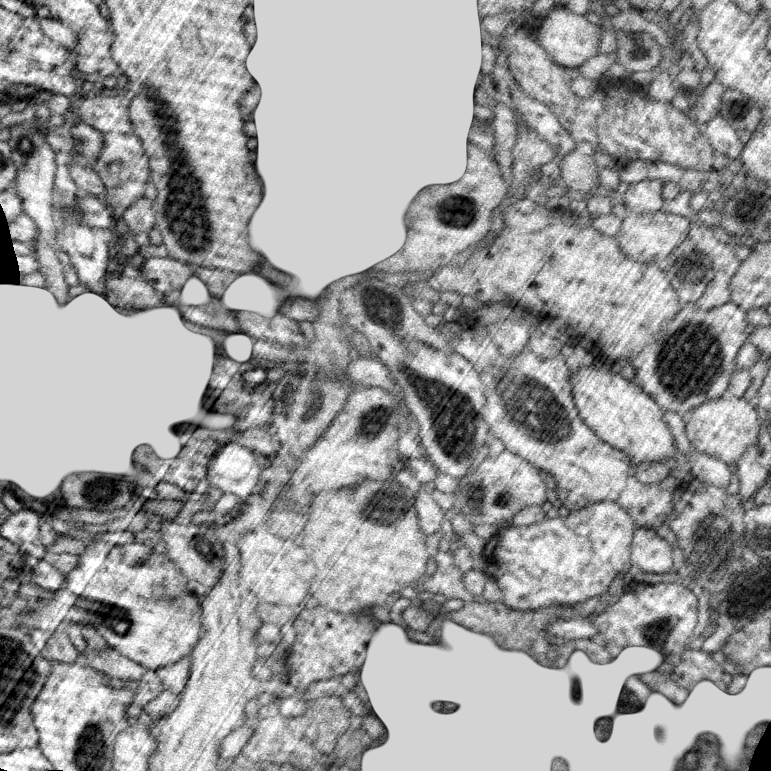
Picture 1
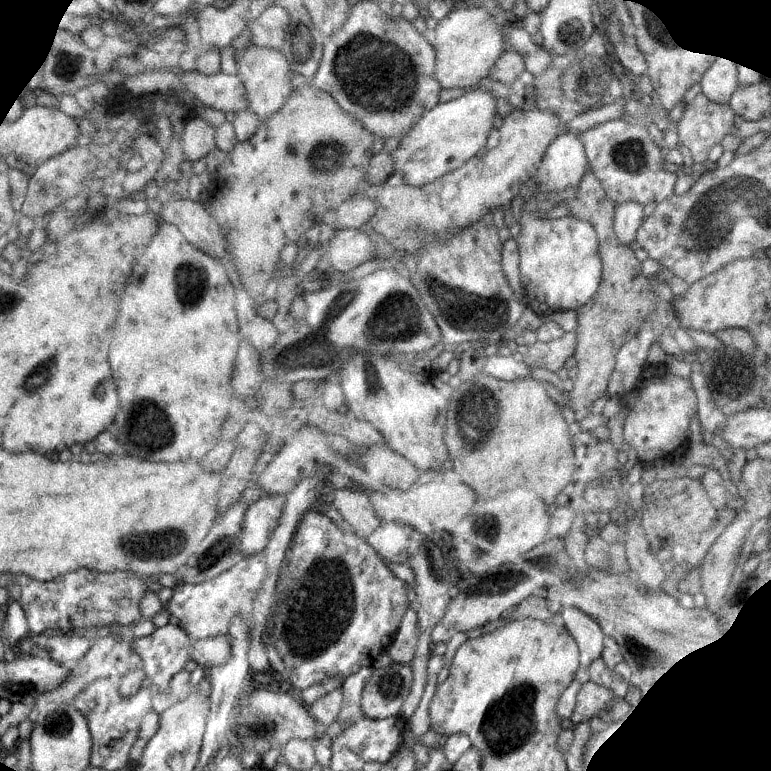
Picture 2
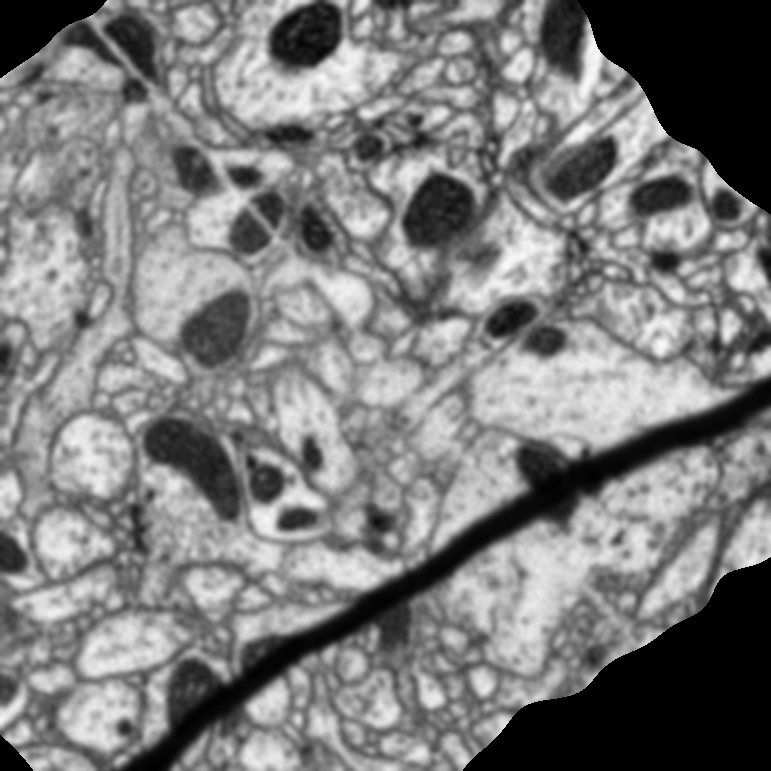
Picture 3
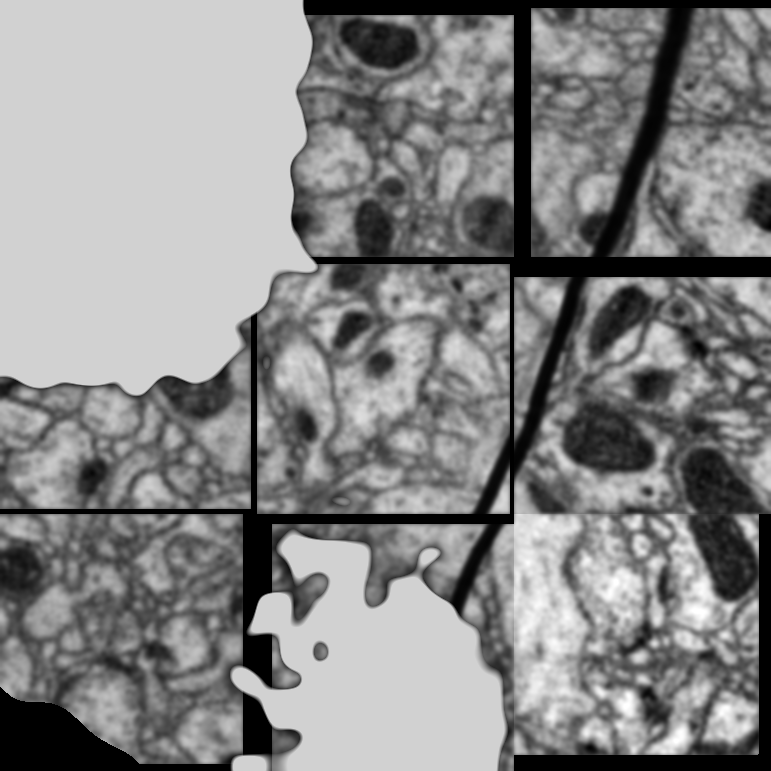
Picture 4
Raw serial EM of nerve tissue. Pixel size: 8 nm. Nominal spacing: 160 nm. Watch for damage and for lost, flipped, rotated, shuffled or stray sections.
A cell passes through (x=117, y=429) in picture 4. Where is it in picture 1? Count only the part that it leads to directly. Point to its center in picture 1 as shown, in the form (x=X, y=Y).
(x=646, y=237)

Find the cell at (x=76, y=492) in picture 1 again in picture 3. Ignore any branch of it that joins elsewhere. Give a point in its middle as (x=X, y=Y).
(x=420, y=117)

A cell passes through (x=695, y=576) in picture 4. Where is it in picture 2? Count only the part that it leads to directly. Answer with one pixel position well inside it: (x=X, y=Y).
(x=112, y=722)

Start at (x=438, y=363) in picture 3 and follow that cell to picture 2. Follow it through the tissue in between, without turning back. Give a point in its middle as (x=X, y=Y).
(x=260, y=517)

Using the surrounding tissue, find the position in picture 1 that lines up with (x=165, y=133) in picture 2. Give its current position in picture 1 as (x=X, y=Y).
(x=596, y=158)

